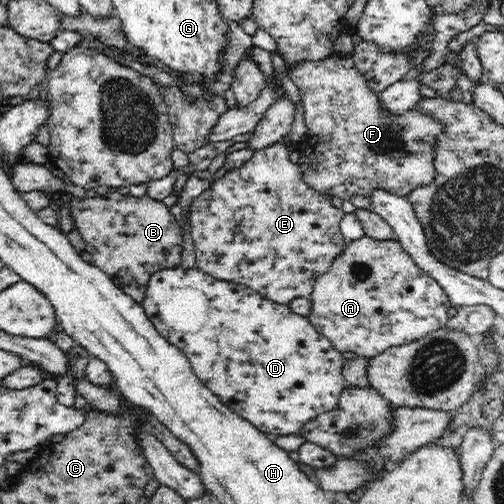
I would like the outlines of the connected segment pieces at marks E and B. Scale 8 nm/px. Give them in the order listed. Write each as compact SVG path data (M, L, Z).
M280 140L272 143L272 146L265 146L262 150L256 151L242 166L236 167L236 170L230 170L230 172L227 172L222 178L218 178L218 180L213 180L205 192L193 199L187 210L190 225L192 226L192 240L195 246L195 266L210 276L213 276L216 280L236 282L248 286L255 292L258 292L262 297L280 304L288 304L292 299L298 297L309 298L313 292L313 285L316 282L316 278L328 272L330 265L335 261L336 257L342 254L347 243L347 240L343 237L339 229L340 220L345 216L345 213L342 209L338 210L338 208L335 208L330 198L320 195L305 185L302 179L302 170L298 164L294 164L289 158L289 149L291 146L287 146Z
M103 190L100 192L94 191L92 198L70 198L70 200L68 200L68 210L70 210L72 219L74 219L74 223L76 223L75 228L80 233L83 241L86 243L85 250L93 258L92 263L98 268L101 268L106 274L108 274L109 278L115 282L116 287L122 290L125 294L128 294L130 297L132 297L138 304L142 304L144 297L147 294L147 289L152 278L152 274L159 272L159 270L180 267L180 258L182 258L182 243L184 242L182 239L183 224L182 222L176 220L174 216L172 216L170 209L171 208L165 206L162 201L152 199L148 196L132 197L127 195L123 190L117 190L114 192L111 190L109 192Z

